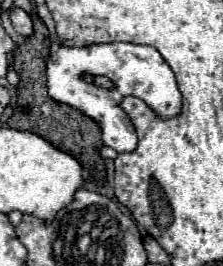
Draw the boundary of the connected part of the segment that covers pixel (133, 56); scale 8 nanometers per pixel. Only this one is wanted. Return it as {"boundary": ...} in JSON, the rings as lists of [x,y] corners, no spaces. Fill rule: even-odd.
{"boundary":[[[94,43],[86,47],[68,47],[60,45],[48,59],[46,59],[46,77],[48,77],[48,95],[58,101],[66,103],[86,117],[94,119],[102,129],[102,143],[122,151],[136,149],[136,129],[130,117],[120,107],[124,97],[132,95],[144,100],[162,119],[176,117],[182,109],[182,95],[176,85],[176,77],[170,65],[162,59],[162,55],[150,45],[136,45],[136,43]],[[80,75],[106,75],[112,79],[116,89],[96,89],[96,85],[86,83]]]}

